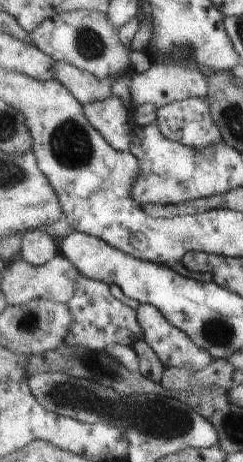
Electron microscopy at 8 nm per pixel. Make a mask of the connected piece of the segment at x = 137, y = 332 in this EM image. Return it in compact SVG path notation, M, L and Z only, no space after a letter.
M84 274L77 283L76 295L68 302L75 317L75 323L66 343L84 346L94 351L104 351L114 344L135 347L136 342L145 339L146 332L139 318L139 308L133 309L122 303L114 293L112 285Z

